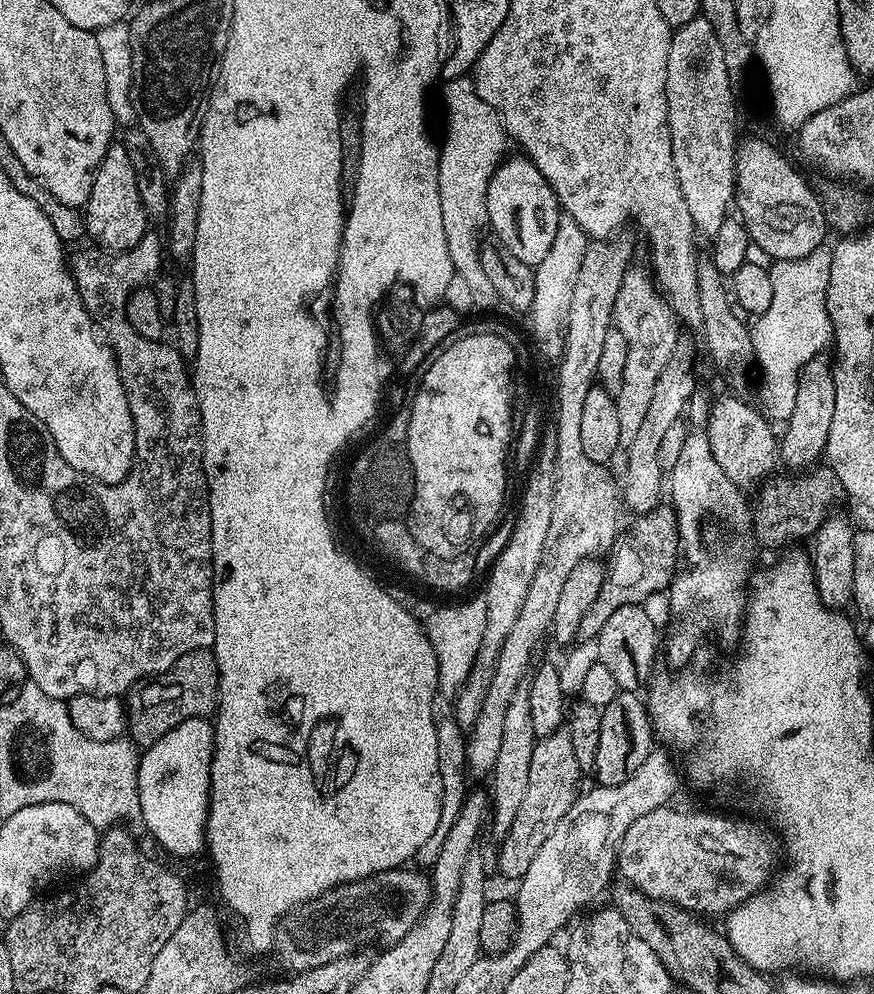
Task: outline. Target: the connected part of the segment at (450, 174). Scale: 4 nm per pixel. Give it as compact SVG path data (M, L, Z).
M459 76L453 80L444 80L444 140L439 141L440 161L438 162L438 194L442 198L442 226L446 230L446 250L450 250L450 262L455 276L462 278L470 289L470 298L473 305L479 308L492 308L500 304L498 294L494 290L490 278L480 261L480 245L482 235L480 231L488 224L488 207L486 206L486 194L490 186L490 178L496 172L496 167L504 163L510 137L504 131L504 124L500 115L474 90L471 79L468 76Z

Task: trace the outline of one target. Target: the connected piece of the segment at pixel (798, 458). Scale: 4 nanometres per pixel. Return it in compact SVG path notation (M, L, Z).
M820 353L803 367L799 374L797 397L794 411L788 421L784 436L781 435L778 454L781 461L792 470L806 470L813 467L822 457L828 441L831 419L834 416L837 398L836 379L832 361L827 353Z

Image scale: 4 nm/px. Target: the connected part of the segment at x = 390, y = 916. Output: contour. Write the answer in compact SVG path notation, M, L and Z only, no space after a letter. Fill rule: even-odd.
M404 866L391 868L364 880L340 884L325 896L297 907L279 925L274 937L274 952L280 955L281 966L292 968L288 970L293 973L304 972L367 949L367 944L374 944L377 940L382 946L398 943L420 921L420 916L432 900L429 877L408 870ZM331 912L332 916L328 916Z

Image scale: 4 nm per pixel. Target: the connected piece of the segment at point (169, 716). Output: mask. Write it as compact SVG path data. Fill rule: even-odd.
M208 650L187 652L185 656L178 658L178 662L174 662L172 668L167 668L159 676L153 676L131 689L127 697L129 700L126 700L126 732L137 749L154 746L154 742L158 742L162 734L170 734L170 730L174 730L174 726L182 726L182 722L208 718L215 713L218 681L213 660L214 657Z

